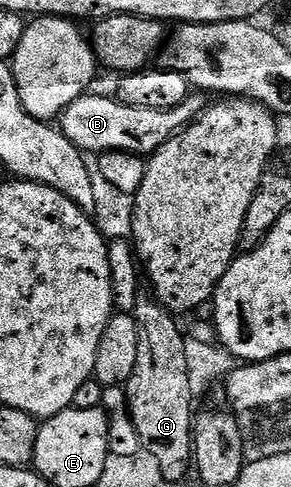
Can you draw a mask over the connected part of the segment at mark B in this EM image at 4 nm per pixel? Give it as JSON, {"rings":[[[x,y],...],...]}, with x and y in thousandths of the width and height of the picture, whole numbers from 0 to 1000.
{"rings":[[[646,195],[619,216],[591,224],[443,220],[392,197],[313,197],[265,201],[210,236],[210,269],[299,318],[515,318],[581,294],[581,285],[629,271],[646,257],[680,248],[704,224],[694,203],[670,199],[684,195]]]}

